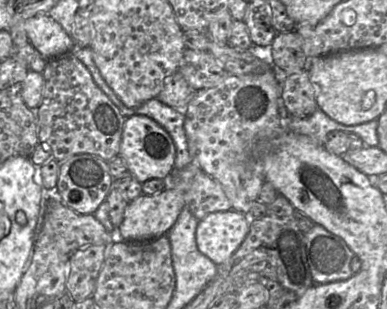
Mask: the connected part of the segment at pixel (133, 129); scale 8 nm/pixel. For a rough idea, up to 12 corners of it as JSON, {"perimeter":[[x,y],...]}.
{"perimeter":[[145,115],[125,118],[119,156],[140,183],[174,169],[175,145]]}

